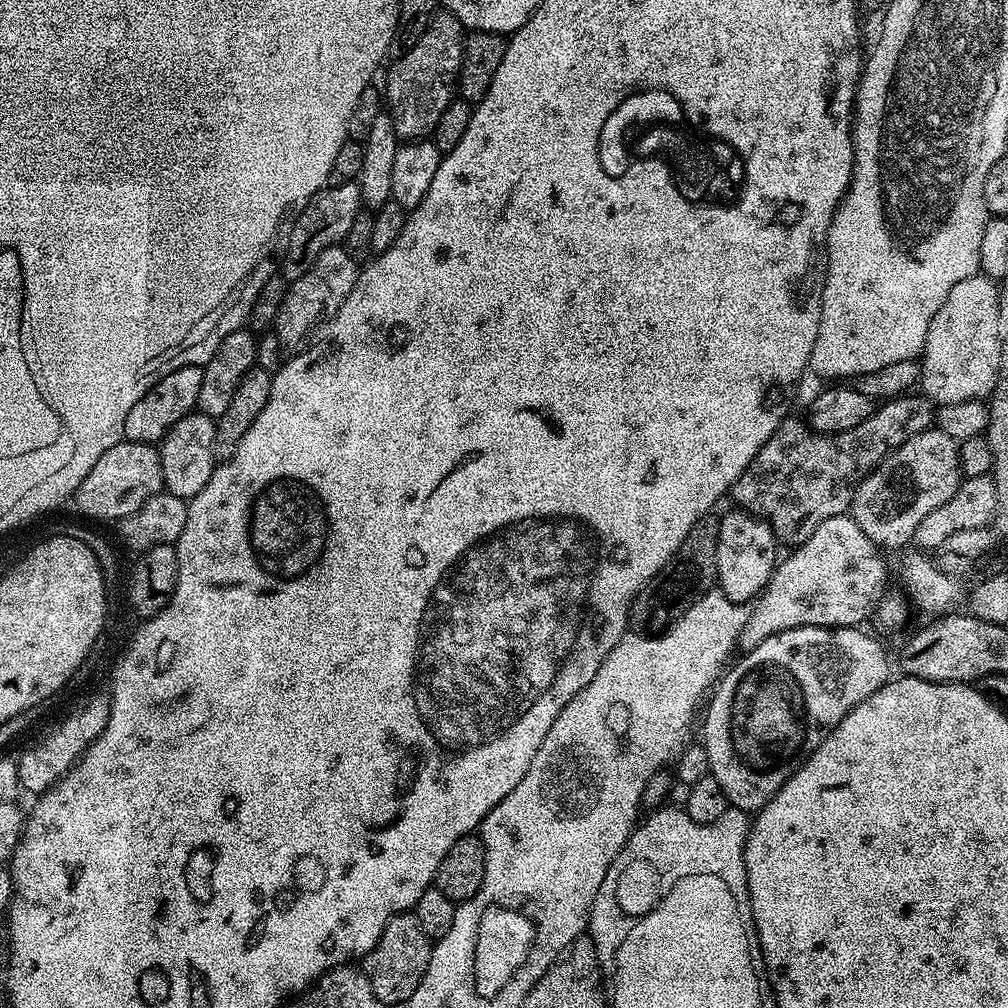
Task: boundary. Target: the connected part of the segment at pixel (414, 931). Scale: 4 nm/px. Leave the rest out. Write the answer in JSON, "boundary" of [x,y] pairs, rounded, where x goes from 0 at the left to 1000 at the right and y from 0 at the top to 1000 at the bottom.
{"boundary":[[[412,904],[396,905],[379,923],[379,931],[360,949],[359,963],[367,974],[371,986],[383,998],[395,998],[415,982],[423,962],[427,958],[427,946],[429,945],[430,934],[425,932],[423,923],[415,915]]]}

